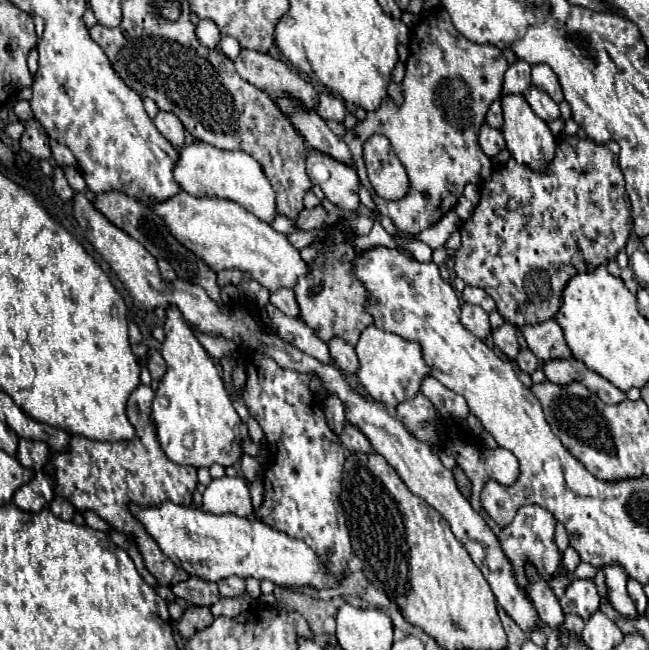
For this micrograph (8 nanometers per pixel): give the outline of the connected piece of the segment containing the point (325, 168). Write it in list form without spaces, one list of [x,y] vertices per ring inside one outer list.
[[[312,149],[306,159],[306,171],[310,181],[322,187],[328,201],[332,201],[334,205],[346,211],[358,209],[360,179],[352,167],[338,163],[336,159]]]

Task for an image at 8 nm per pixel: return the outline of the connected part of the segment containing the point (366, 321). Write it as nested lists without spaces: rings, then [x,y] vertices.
[[[330,227],[324,253],[310,263],[312,269],[308,275],[299,277],[294,295],[300,309],[300,319],[308,327],[312,327],[322,341],[328,341],[332,339],[332,335],[336,335],[342,337],[346,343],[356,345],[360,333],[372,323],[372,317],[364,311],[368,293],[352,271],[352,259],[356,257],[356,251],[350,243],[346,243],[346,239],[350,237],[354,237],[354,233]]]

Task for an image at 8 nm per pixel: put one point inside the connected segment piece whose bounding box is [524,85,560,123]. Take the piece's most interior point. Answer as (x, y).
(542, 105)

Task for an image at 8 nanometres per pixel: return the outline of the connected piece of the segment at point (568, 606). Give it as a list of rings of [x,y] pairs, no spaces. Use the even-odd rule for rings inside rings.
[[[572,579],[566,587],[566,593],[560,599],[564,613],[576,613],[582,619],[588,619],[600,605],[600,595],[592,579]]]

